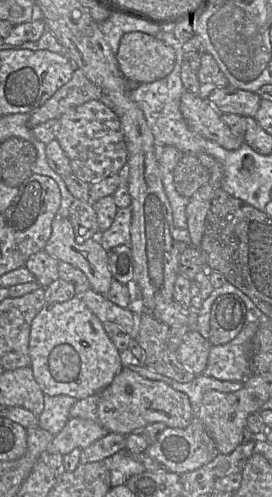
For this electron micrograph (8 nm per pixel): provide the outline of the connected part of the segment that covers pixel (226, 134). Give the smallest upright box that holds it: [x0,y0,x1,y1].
[180,91,244,150]

